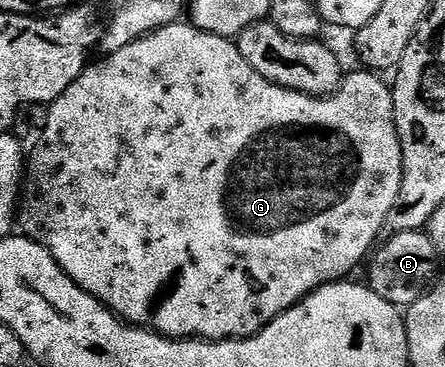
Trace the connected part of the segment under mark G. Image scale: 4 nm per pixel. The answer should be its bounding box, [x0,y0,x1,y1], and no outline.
[17,21,403,341]

